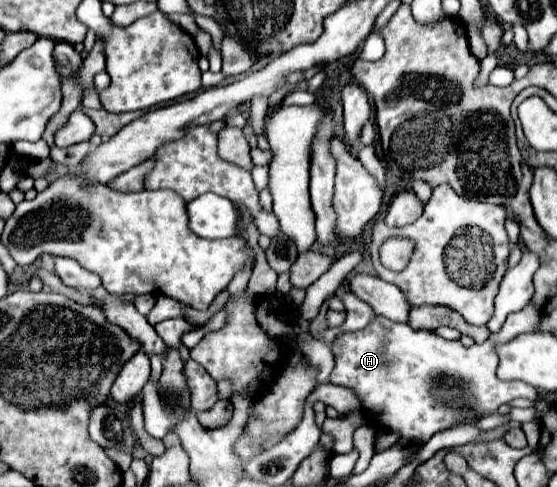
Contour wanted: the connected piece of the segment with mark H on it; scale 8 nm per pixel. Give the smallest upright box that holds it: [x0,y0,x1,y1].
[330,301,540,443]

